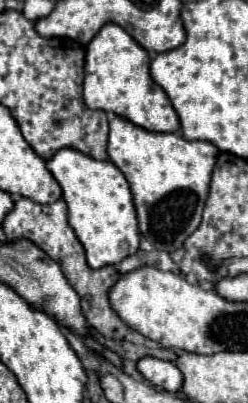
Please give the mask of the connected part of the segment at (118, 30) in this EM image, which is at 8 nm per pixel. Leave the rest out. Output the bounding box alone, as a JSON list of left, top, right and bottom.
[84,23,180,133]

